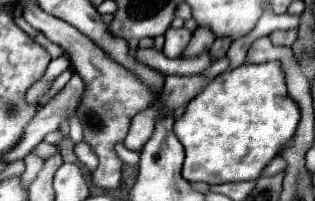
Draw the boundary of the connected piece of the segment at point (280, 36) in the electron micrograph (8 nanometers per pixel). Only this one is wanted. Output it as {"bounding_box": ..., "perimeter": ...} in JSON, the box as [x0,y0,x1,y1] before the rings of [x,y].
{"bounding_box":[269,28,297,46],"perimeter":[[[293,28],[293,30],[275,30],[275,32],[269,34],[269,38],[271,38],[273,44],[291,46],[295,42],[295,38],[297,38],[297,28]]]}

